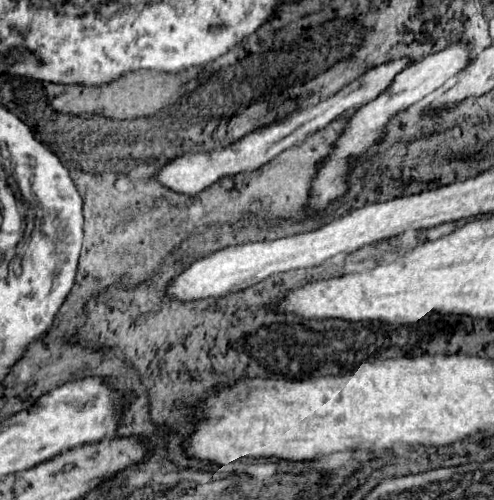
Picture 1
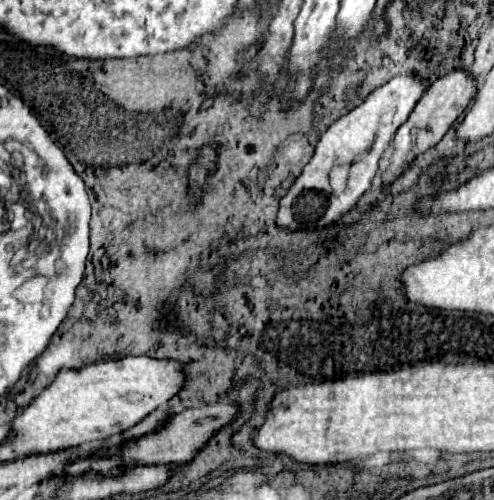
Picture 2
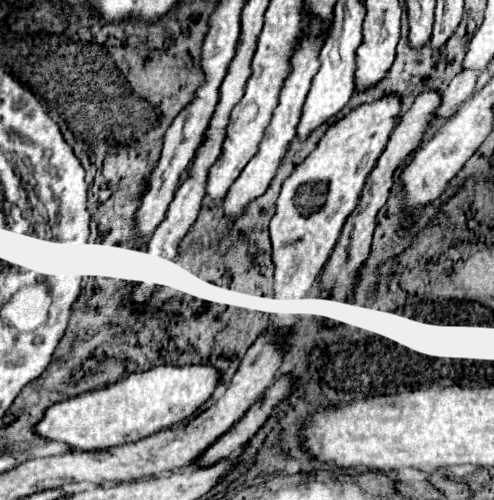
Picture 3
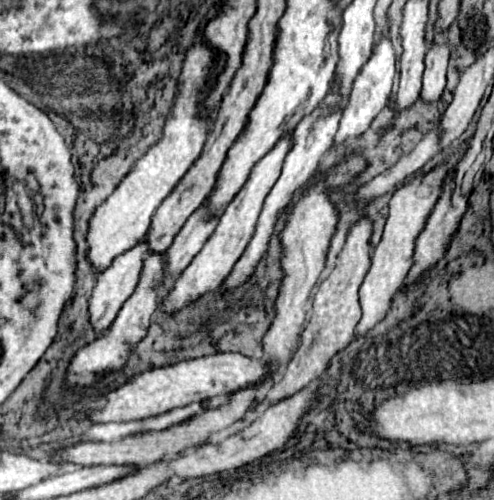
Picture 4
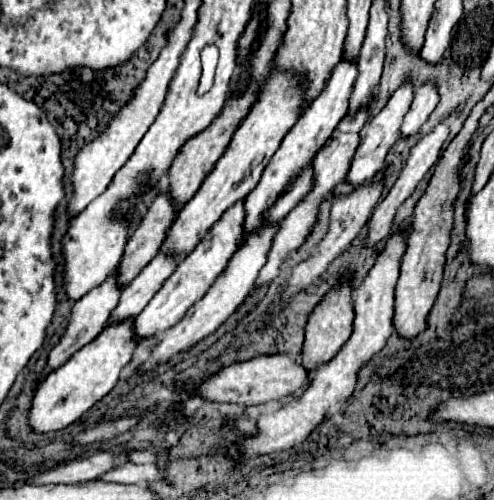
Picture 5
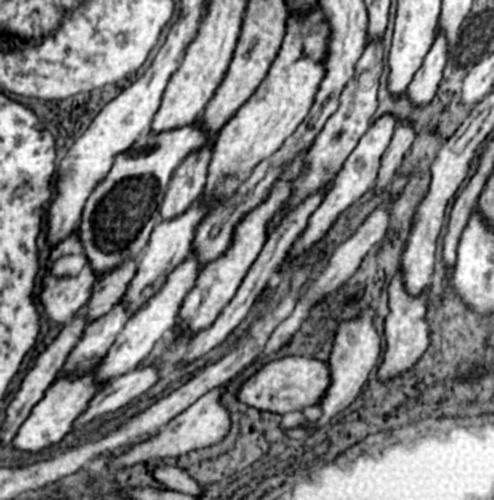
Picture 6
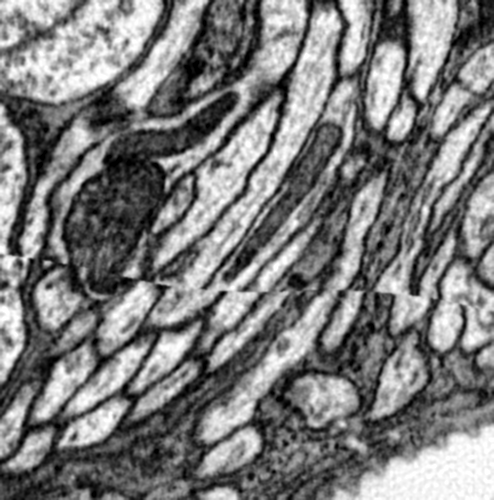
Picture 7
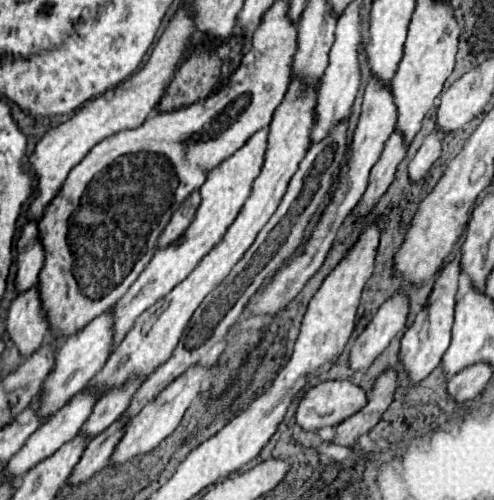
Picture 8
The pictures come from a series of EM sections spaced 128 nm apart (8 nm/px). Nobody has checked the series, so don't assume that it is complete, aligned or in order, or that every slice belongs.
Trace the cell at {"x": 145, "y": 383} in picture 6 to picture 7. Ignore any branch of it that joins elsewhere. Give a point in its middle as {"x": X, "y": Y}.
{"x": 94, "y": 429}

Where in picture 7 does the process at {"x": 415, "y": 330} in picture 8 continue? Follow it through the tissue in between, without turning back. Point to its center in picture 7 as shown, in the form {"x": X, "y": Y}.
{"x": 446, "y": 324}

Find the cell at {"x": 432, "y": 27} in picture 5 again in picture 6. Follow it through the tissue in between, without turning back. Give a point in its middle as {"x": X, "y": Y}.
{"x": 423, "y": 89}

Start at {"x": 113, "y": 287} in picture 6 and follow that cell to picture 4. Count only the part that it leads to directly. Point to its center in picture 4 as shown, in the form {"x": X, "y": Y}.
{"x": 246, "y": 88}

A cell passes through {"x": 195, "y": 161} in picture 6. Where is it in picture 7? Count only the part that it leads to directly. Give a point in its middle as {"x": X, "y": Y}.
{"x": 182, "y": 198}

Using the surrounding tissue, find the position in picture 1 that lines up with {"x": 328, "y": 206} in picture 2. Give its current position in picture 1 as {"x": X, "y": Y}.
{"x": 316, "y": 217}

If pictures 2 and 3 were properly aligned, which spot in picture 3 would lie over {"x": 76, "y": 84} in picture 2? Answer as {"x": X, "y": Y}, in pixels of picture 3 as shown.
{"x": 78, "y": 75}

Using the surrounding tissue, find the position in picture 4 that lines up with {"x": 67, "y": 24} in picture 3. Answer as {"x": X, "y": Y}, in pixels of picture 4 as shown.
{"x": 68, "y": 40}

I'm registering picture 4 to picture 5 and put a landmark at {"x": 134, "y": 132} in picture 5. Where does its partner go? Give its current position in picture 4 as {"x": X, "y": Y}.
{"x": 136, "y": 138}

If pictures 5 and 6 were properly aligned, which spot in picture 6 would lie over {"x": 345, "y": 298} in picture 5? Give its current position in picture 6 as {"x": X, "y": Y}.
{"x": 343, "y": 295}

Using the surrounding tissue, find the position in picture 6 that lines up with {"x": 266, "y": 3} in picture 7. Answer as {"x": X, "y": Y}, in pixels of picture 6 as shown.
{"x": 276, "y": 4}

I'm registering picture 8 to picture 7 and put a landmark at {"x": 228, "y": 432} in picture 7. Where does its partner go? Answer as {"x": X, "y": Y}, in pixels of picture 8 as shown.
{"x": 216, "y": 431}

